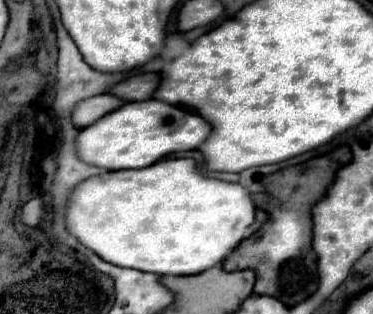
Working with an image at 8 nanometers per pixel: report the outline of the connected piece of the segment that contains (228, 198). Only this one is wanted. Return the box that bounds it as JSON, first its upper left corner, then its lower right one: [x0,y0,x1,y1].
[67,159,255,275]

